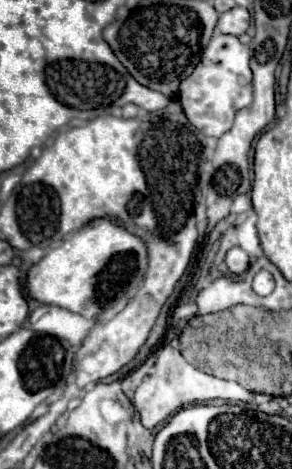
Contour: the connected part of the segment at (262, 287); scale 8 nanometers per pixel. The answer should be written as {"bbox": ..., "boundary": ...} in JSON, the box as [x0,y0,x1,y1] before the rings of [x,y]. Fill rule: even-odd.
{"bbox":[254,270,274,296],"boundary":[[[260,270],[254,278],[254,292],[258,292],[260,296],[268,296],[274,290],[274,278],[270,272]]]}

